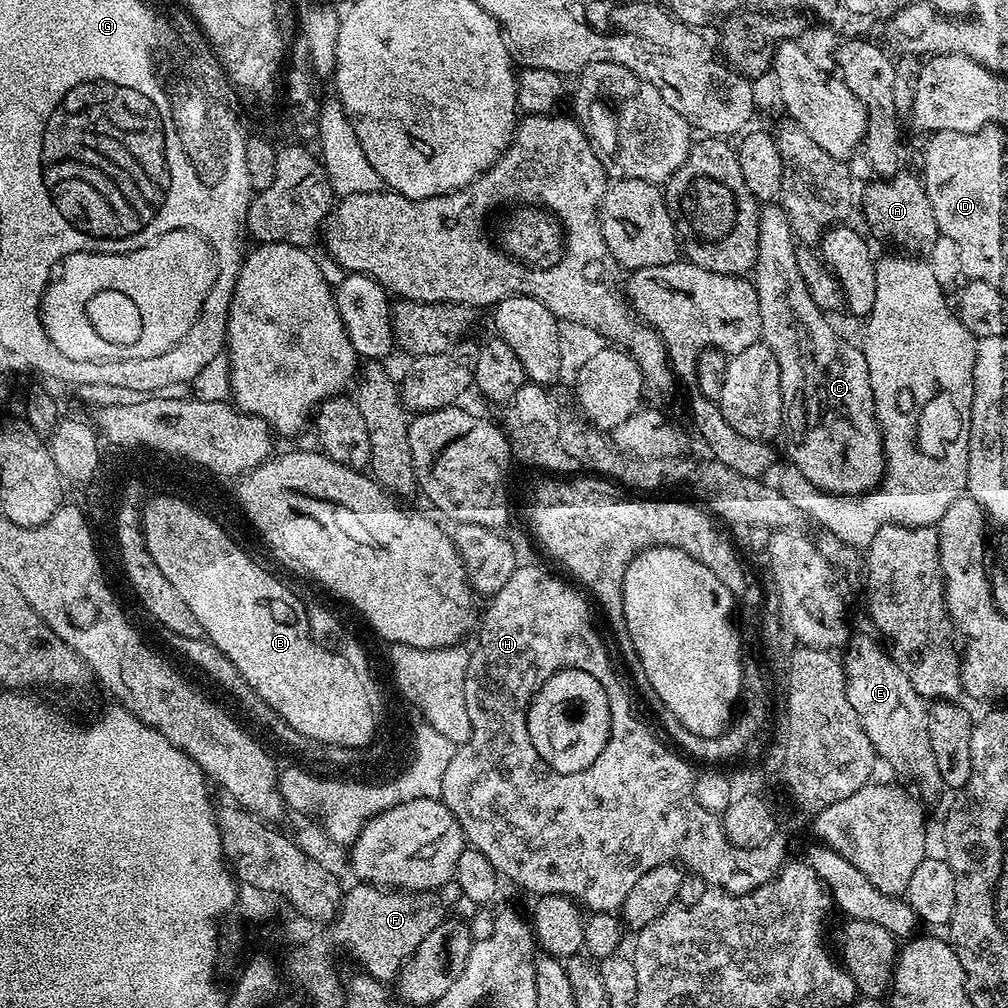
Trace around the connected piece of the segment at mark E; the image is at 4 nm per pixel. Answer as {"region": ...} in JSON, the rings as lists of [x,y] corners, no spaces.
{"region":[[[855,636],[847,641],[842,652],[846,698],[850,698],[850,706],[854,706],[854,714],[858,714],[858,722],[862,722],[862,730],[866,730],[866,738],[870,738],[877,757],[894,771],[909,776],[926,795],[932,796],[941,791],[942,785],[930,746],[925,697],[910,686],[910,678],[902,674],[883,647],[880,649],[868,636]]]}

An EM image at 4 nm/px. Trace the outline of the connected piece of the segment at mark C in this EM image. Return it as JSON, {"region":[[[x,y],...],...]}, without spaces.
{"region":[[[776,202],[765,203],[758,212],[759,232],[757,234],[757,256],[754,267],[754,283],[756,285],[756,293],[758,294],[758,306],[760,307],[760,317],[762,318],[762,326],[760,327],[760,335],[762,343],[774,354],[774,358],[778,362],[778,370],[780,371],[780,389],[782,390],[782,402],[784,403],[784,414],[786,417],[786,432],[792,435],[792,444],[796,449],[792,452],[792,460],[795,471],[805,476],[816,488],[821,492],[830,492],[834,496],[858,496],[866,492],[872,491],[884,479],[884,438],[880,435],[880,423],[876,421],[876,407],[874,406],[874,398],[870,390],[870,374],[866,370],[866,358],[863,351],[859,347],[856,348],[848,340],[843,340],[838,333],[832,329],[832,324],[827,320],[829,318],[820,310],[807,292],[806,282],[803,281],[802,274],[799,273],[797,241],[794,239],[794,233],[791,225],[784,217],[781,205]]]}

